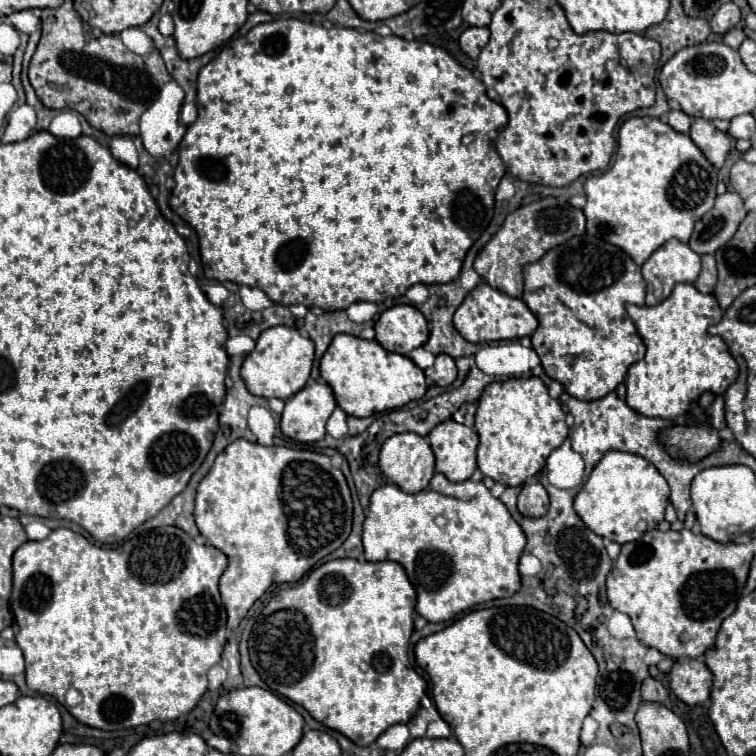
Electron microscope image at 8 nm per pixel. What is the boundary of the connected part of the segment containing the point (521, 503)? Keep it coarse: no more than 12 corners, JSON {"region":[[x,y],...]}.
{"region":[[542,483],[522,487],[518,511],[542,517],[548,493]]}

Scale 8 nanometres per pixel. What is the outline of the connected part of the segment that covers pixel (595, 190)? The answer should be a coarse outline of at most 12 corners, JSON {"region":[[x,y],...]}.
{"region":[[652,117],[584,181],[586,233],[642,265],[714,205],[718,169]]}

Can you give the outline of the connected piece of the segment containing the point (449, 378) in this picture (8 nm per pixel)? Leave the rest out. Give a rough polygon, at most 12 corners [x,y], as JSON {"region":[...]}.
{"region":[[436,357],[430,373],[436,385],[448,387],[456,379],[454,359]]}

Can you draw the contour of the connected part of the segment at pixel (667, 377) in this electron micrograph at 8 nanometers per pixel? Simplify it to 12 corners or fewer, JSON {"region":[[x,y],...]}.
{"region":[[678,283],[662,303],[628,305],[646,345],[626,401],[676,419],[738,365],[708,327],[714,295]]}

